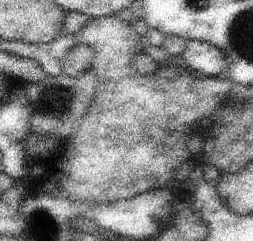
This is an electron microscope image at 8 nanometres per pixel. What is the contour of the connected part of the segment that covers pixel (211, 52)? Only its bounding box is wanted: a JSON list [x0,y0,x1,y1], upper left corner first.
[181,39,229,77]

